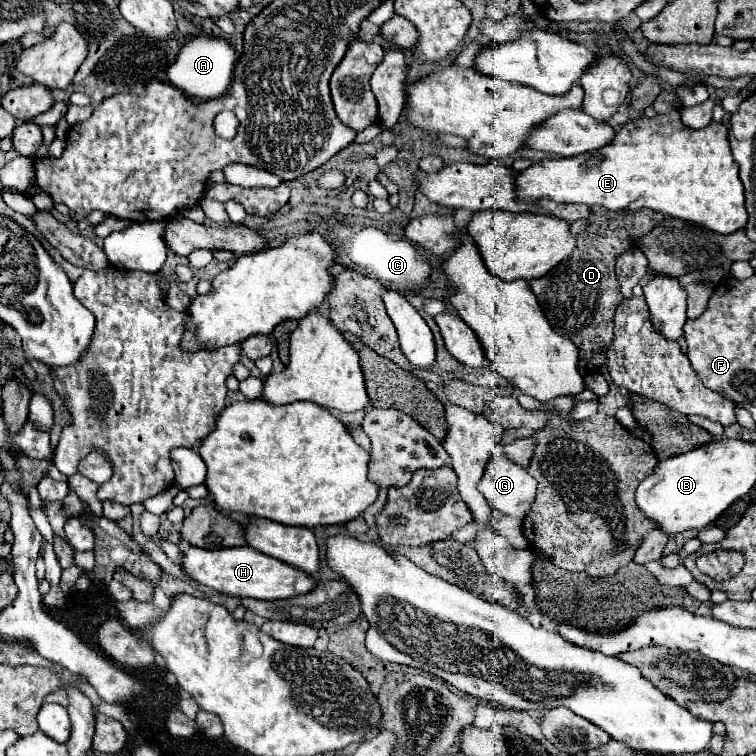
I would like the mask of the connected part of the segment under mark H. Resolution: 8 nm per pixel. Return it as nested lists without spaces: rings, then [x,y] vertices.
[[[189,546],[181,566],[199,584],[205,584],[221,594],[241,596],[241,598],[257,598],[257,600],[293,598],[293,596],[311,592],[317,584],[317,580],[305,574],[303,570],[297,570],[291,564],[285,564],[277,558],[255,552],[249,546],[223,548],[223,550],[203,550],[203,548]]]

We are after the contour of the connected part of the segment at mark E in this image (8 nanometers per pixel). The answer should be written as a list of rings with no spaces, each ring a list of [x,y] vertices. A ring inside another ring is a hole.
[[[673,110],[655,118],[641,116],[637,120],[629,120],[627,124],[623,124],[621,132],[617,132],[617,138],[597,152],[585,152],[571,158],[541,160],[521,172],[515,172],[515,192],[517,200],[521,202],[539,202],[543,198],[549,198],[563,204],[599,204],[613,212],[651,208],[665,216],[677,216],[681,220],[701,224],[719,234],[731,234],[745,228],[749,220],[749,214],[745,210],[743,184],[735,166],[737,164],[727,144],[725,124],[711,122],[701,130],[689,130],[681,122],[679,110]]]

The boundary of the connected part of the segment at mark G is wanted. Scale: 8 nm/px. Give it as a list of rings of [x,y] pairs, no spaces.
[[[503,454],[491,456],[477,490],[485,496],[491,508],[505,516],[525,518],[535,500],[537,482],[525,468],[509,462]]]

